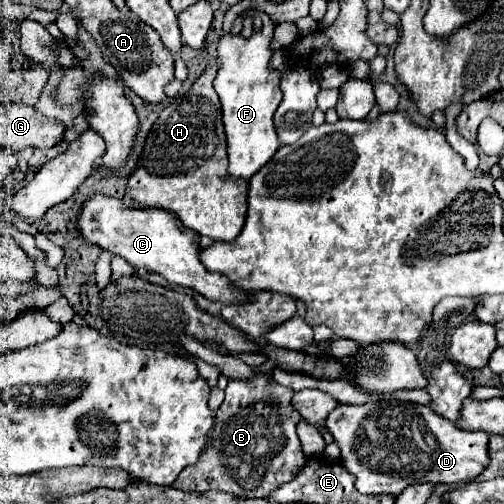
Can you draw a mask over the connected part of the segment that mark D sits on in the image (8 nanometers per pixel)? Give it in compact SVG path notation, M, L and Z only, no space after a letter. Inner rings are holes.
M397 399L387 401L369 401L365 405L339 405L333 409L327 417L327 427L333 433L335 443L341 449L341 461L357 477L355 487L359 493L365 495L399 495L407 485L421 485L421 483L445 483L445 485L457 485L457 483L469 483L475 481L475 477L489 465L489 453L487 433L469 433L463 429L457 429L451 421L445 421L445 417L433 413L427 405L417 403L403 403ZM397 447L403 447L403 451L397 451Z

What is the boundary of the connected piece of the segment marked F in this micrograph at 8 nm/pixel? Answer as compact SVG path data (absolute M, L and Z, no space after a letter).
M261 13L263 27L261 31L253 33L251 37L243 39L241 35L225 35L219 41L217 55L221 59L221 69L215 77L215 91L221 101L223 109L223 125L227 135L227 155L229 165L227 173L233 179L249 181L279 149L279 141L273 129L273 113L281 103L281 89L279 89L279 73L269 71L271 49L269 43L273 39L275 25Z

